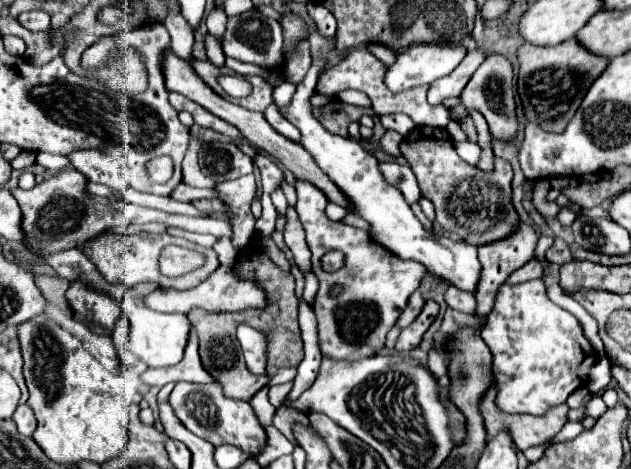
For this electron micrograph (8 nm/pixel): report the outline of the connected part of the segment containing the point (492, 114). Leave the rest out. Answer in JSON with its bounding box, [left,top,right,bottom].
[442,54,518,144]

